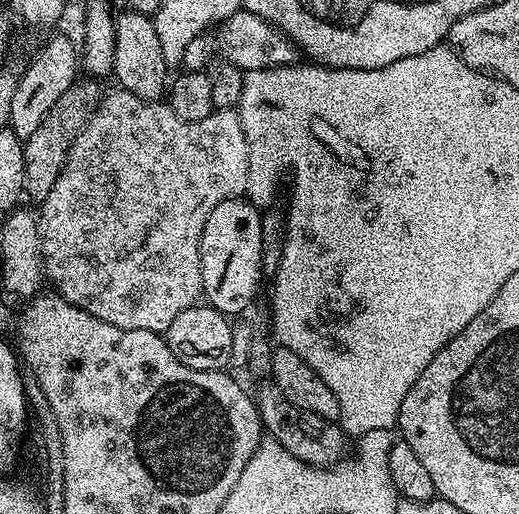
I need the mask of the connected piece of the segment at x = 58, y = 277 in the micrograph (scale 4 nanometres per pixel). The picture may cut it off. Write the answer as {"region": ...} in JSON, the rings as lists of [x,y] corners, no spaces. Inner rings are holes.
{"region":[[[114,89],[114,94],[106,93],[97,110],[89,117],[89,122],[73,141],[71,152],[65,161],[55,188],[39,206],[41,228],[41,261],[44,273],[54,282],[56,293],[66,298],[71,305],[86,310],[91,316],[107,324],[115,324],[128,330],[150,330],[161,334],[189,306],[194,306],[196,297],[201,294],[201,237],[203,224],[211,216],[211,208],[228,198],[239,198],[247,188],[247,140],[243,136],[243,124],[236,109],[214,110],[198,122],[184,122],[175,116],[168,101],[150,100],[135,96],[130,90]]]}

